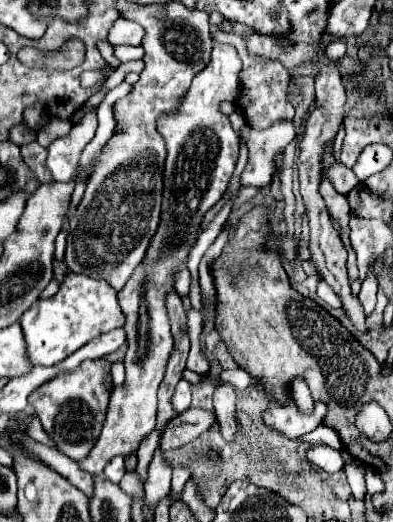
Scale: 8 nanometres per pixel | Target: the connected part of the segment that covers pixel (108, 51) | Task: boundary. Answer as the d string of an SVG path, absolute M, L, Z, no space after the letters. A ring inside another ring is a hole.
M99 41L99 43L97 43L97 49L99 49L99 53L103 55L103 59L105 59L107 63L111 63L113 67L119 67L119 65L121 65L121 63L113 57L113 47L111 47L107 41Z

